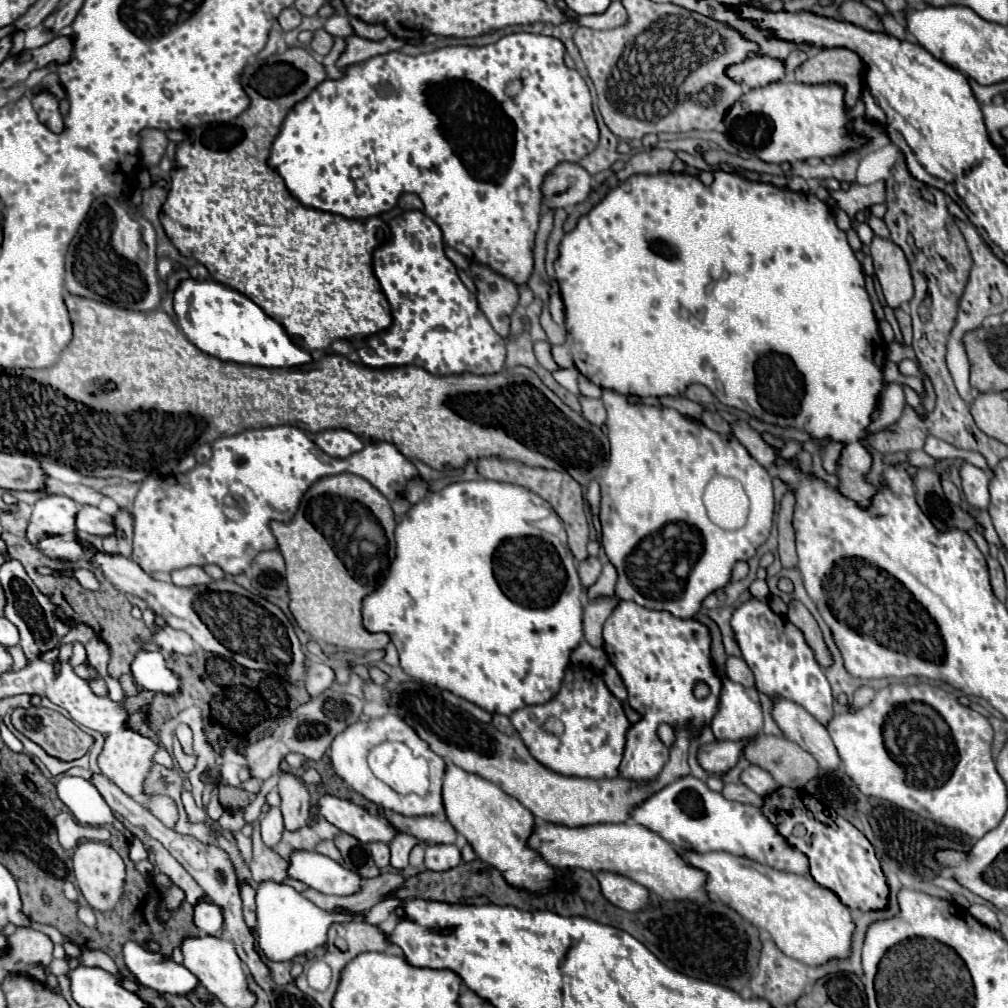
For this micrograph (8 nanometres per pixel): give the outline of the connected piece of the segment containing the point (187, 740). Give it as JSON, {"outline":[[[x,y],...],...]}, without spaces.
{"outline":[[[178,725],[176,737],[180,739],[184,751],[186,751],[186,753],[192,753],[192,731],[190,731],[186,725]]]}

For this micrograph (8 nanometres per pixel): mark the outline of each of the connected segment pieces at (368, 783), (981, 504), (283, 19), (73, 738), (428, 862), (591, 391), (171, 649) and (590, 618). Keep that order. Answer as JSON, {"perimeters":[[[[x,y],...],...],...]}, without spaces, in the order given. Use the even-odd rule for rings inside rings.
{"perimeters":[[[[386,715],[382,719],[370,719],[370,721],[358,721],[358,723],[354,723],[352,727],[348,727],[346,731],[342,731],[332,741],[330,759],[332,759],[332,767],[338,773],[338,777],[342,777],[354,791],[358,791],[368,801],[376,803],[378,807],[382,807],[386,811],[394,811],[394,813],[400,813],[400,815],[434,815],[434,817],[440,817],[444,813],[444,803],[442,803],[442,777],[444,777],[446,763],[398,715]],[[384,741],[400,741],[400,743],[406,743],[408,747],[412,747],[416,751],[416,755],[426,757],[426,761],[430,765],[432,781],[430,781],[430,789],[428,789],[428,793],[424,797],[418,797],[414,793],[412,795],[400,795],[392,787],[388,787],[384,781],[380,781],[380,779],[374,777],[374,773],[370,771],[370,767],[366,763],[366,757],[368,757],[370,747],[376,747],[378,743],[384,743]]],[[[962,463],[962,467],[960,467],[962,491],[964,491],[964,495],[972,507],[978,507],[978,509],[988,507],[988,503],[990,503],[988,483],[990,483],[992,476],[992,469],[983,471],[974,465],[970,465],[970,463]]],[[[288,7],[284,9],[280,15],[278,15],[278,23],[282,27],[282,31],[292,31],[300,25],[302,21],[302,15],[296,11],[296,7]]],[[[30,707],[30,709],[14,709],[12,713],[12,723],[14,727],[24,733],[28,739],[32,739],[34,743],[38,743],[48,755],[54,755],[62,761],[72,761],[82,757],[84,753],[88,753],[90,745],[92,745],[92,737],[86,735],[72,719],[64,717],[58,711],[52,709],[44,709],[44,707]]],[[[444,843],[426,845],[424,865],[430,871],[448,871],[448,869],[456,867],[460,861],[462,861],[462,857],[460,857],[460,851],[456,845],[444,845]]],[[[578,375],[578,385],[580,385],[580,391],[584,393],[584,395],[588,395],[588,397],[600,397],[602,395],[602,389],[600,387],[596,387],[594,383],[590,383],[584,375]]],[[[168,625],[156,629],[152,633],[152,643],[156,643],[160,647],[160,651],[164,653],[178,653],[178,655],[190,655],[194,653],[194,641],[188,633],[184,631],[176,631]]],[[[598,597],[590,601],[584,607],[584,617],[582,617],[582,629],[584,637],[592,647],[602,647],[602,625],[608,619],[608,615],[614,611],[618,605],[618,597],[608,599],[608,597]]]]}

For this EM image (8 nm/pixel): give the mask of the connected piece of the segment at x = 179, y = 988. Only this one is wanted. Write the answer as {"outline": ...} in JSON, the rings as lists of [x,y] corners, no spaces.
{"outline":[[[136,941],[124,943],[124,961],[126,967],[138,977],[140,985],[158,993],[186,995],[200,983],[182,963],[176,963],[172,957],[164,957],[158,951],[150,951]]]}

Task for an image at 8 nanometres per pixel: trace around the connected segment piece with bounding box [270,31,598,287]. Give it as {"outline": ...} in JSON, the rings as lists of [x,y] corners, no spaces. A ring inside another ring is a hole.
{"outline":[[[510,33],[498,39],[496,43],[484,45],[484,47],[470,47],[470,45],[450,45],[440,47],[432,53],[420,53],[420,55],[402,55],[398,51],[376,55],[364,63],[352,65],[346,69],[346,75],[338,81],[326,79],[320,83],[304,101],[300,101],[286,117],[276,143],[272,145],[270,153],[270,165],[282,175],[286,181],[286,187],[292,191],[292,195],[306,207],[314,207],[320,211],[330,211],[344,215],[348,219],[366,219],[380,215],[384,211],[390,211],[398,197],[406,193],[416,193],[426,209],[426,215],[442,229],[444,243],[464,257],[470,257],[472,261],[484,263],[492,267],[492,271],[504,275],[506,279],[512,279],[512,283],[526,287],[534,259],[532,259],[532,243],[538,229],[538,217],[540,217],[540,203],[542,203],[542,181],[544,177],[562,161],[578,163],[584,155],[592,153],[598,145],[598,123],[594,119],[592,111],[592,97],[588,91],[586,81],[580,77],[578,71],[568,69],[564,65],[564,45],[556,37],[546,35],[534,35],[534,33]],[[522,79],[522,91],[516,97],[508,97],[504,93],[504,87],[514,81]]]}

